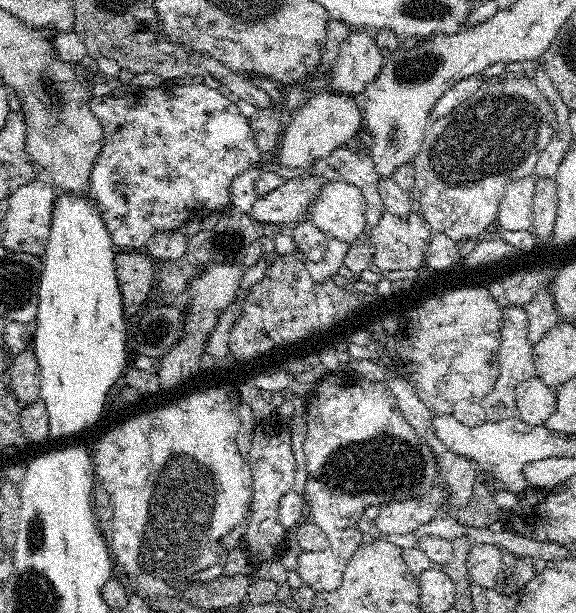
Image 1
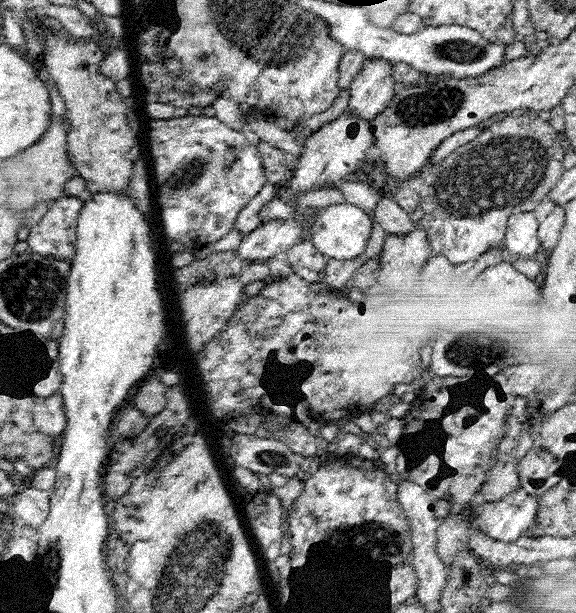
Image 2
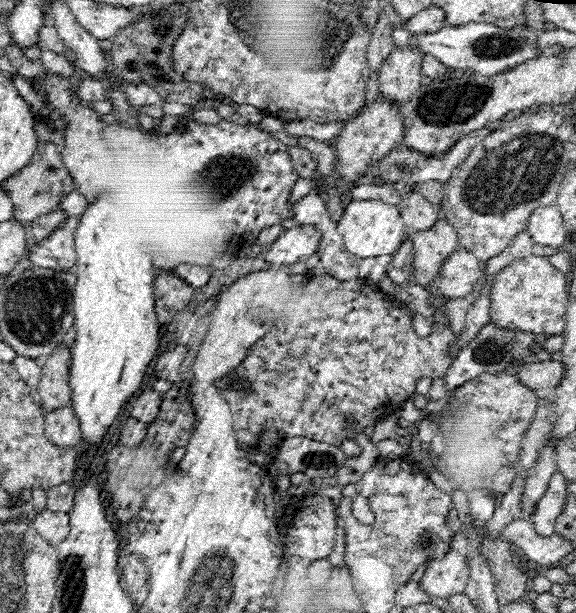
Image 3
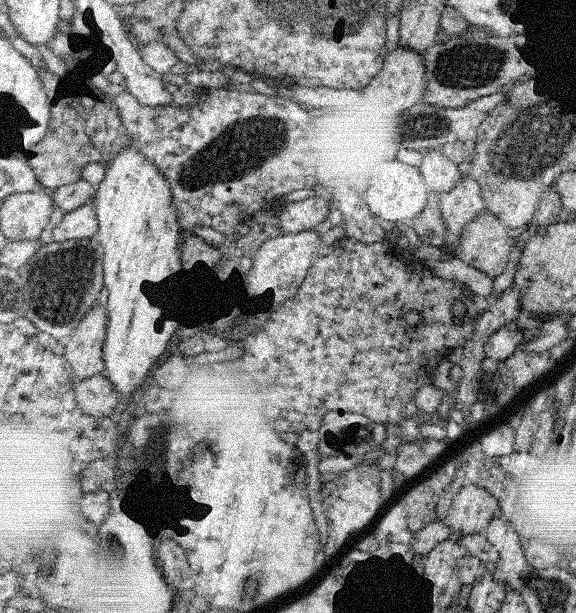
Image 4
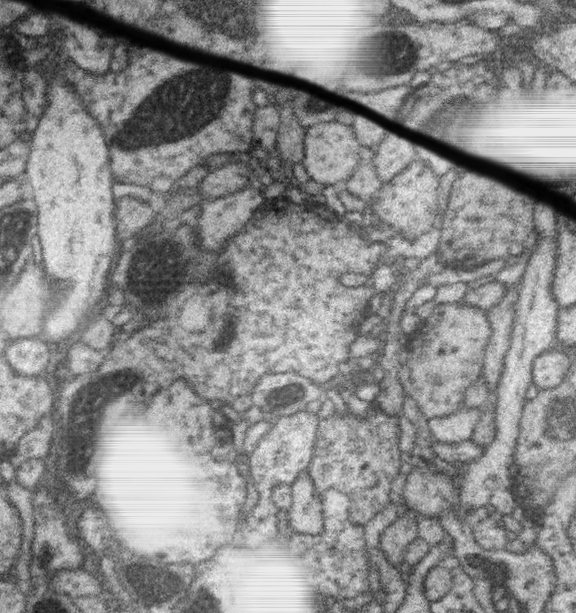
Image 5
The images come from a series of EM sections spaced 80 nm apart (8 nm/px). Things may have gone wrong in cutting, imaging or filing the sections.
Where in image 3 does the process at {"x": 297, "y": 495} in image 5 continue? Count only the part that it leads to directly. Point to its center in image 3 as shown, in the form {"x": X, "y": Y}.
{"x": 339, "y": 592}

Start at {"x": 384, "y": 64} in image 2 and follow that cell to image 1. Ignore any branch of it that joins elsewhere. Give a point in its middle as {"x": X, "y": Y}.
{"x": 359, "y": 60}

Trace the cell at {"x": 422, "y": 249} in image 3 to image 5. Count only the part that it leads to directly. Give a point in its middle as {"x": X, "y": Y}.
{"x": 399, "y": 149}

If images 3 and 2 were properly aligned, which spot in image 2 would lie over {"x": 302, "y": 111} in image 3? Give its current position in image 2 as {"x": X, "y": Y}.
{"x": 276, "y": 108}

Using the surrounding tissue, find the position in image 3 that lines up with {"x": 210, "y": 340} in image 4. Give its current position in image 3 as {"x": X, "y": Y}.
{"x": 181, "y": 368}

